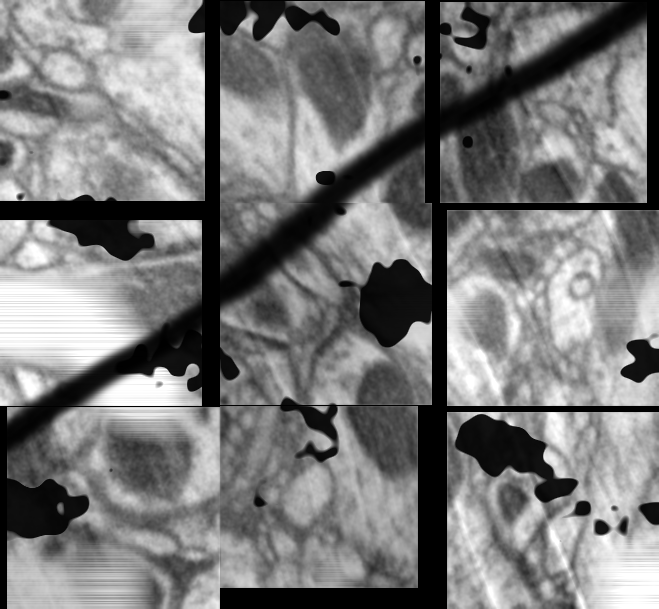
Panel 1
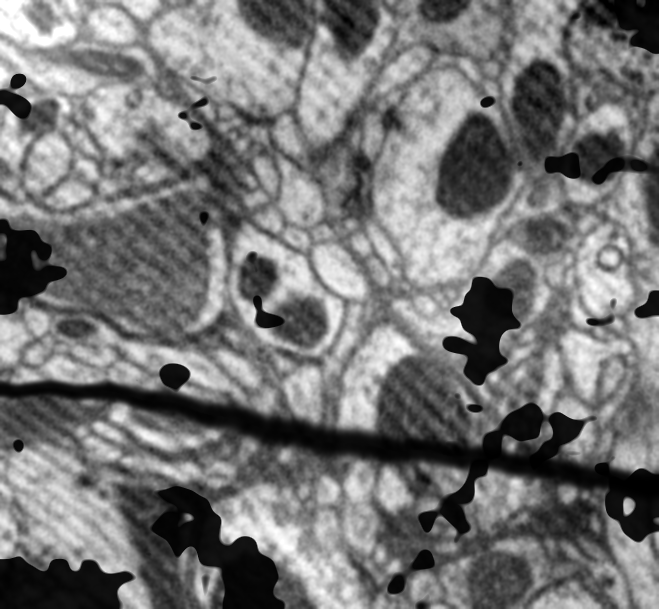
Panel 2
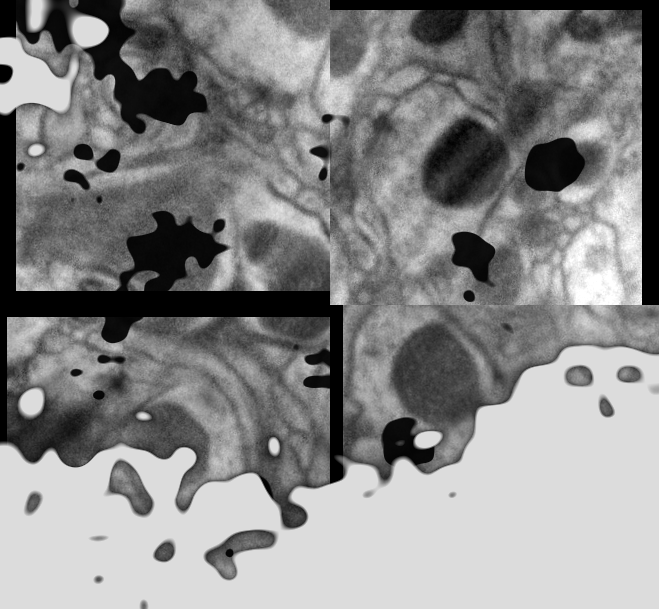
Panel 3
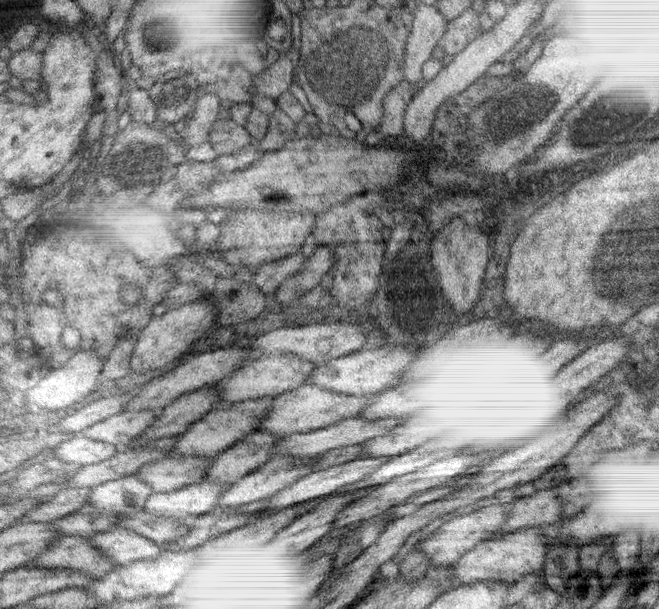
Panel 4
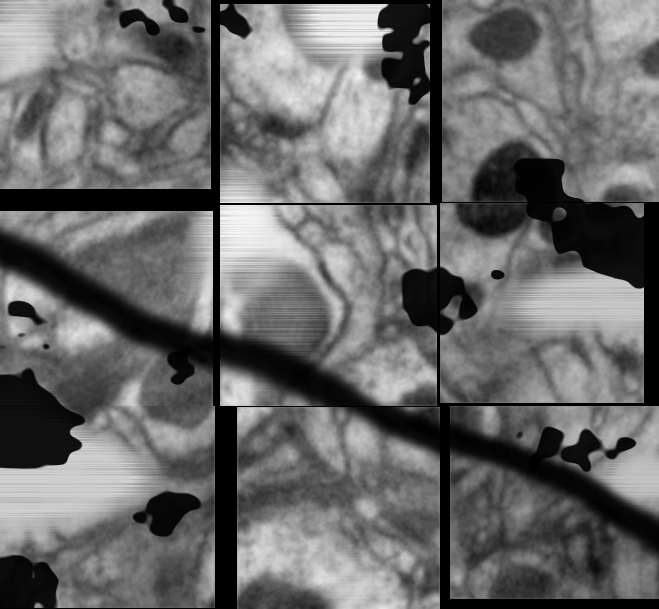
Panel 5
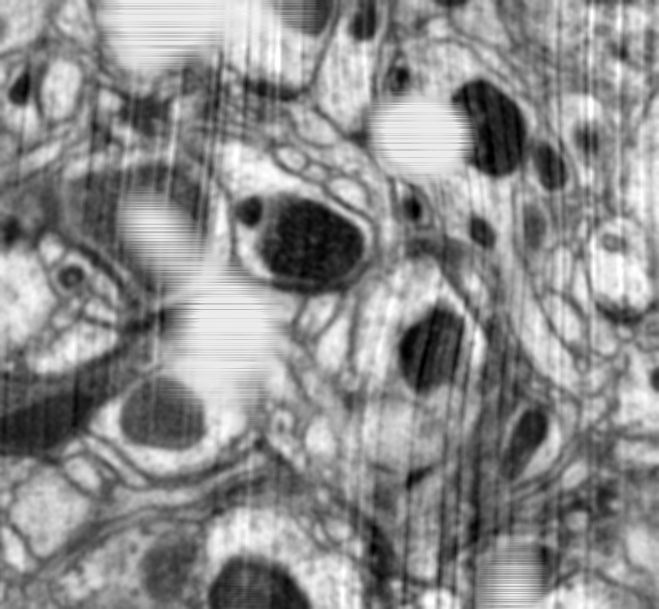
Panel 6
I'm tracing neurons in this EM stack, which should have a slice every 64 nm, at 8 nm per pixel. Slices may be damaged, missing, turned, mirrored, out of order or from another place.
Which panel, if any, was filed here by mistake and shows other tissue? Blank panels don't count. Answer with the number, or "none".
4

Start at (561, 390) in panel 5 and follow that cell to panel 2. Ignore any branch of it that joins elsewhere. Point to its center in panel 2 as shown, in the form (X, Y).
(583, 355)

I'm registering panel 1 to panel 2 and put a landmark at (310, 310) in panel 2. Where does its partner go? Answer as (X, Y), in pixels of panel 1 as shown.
(270, 294)

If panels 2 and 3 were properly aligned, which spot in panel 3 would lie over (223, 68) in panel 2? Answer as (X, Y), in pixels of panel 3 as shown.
(241, 42)

